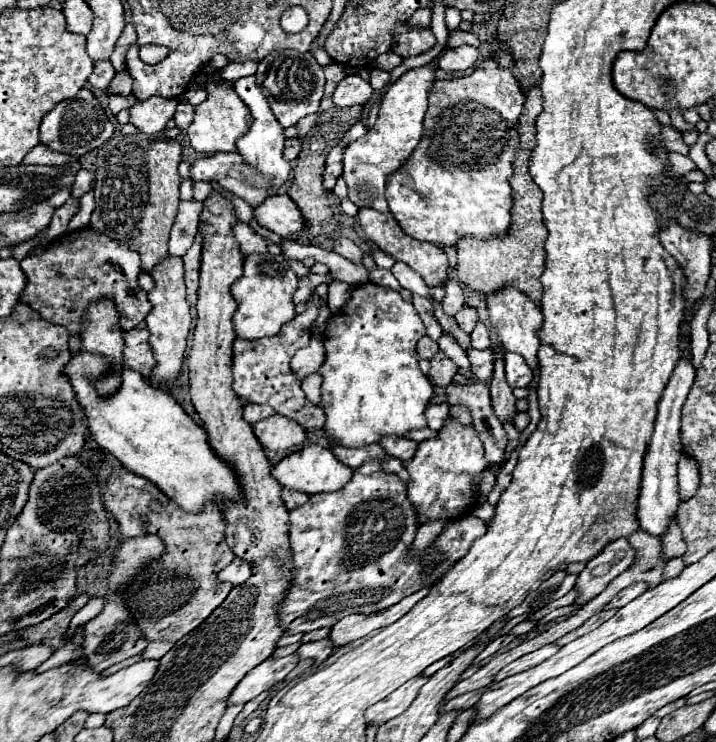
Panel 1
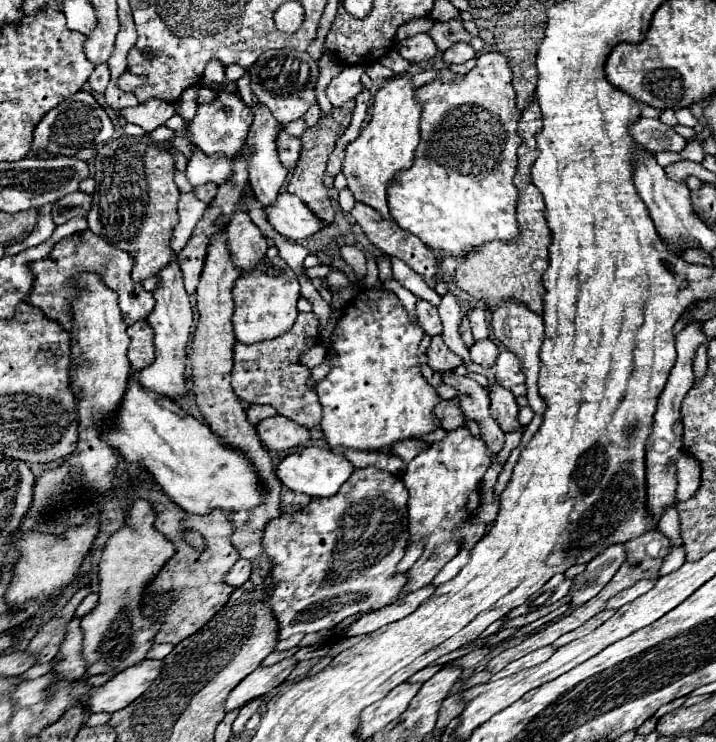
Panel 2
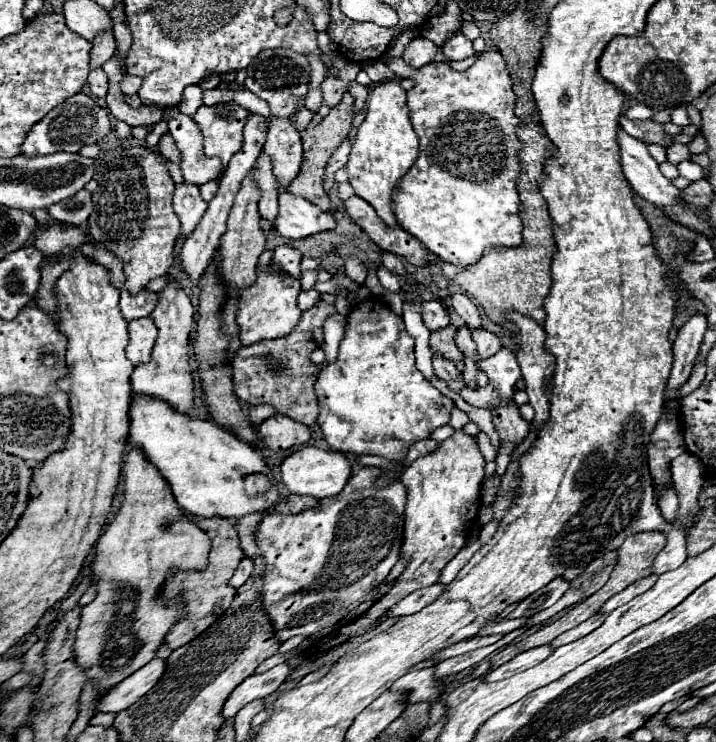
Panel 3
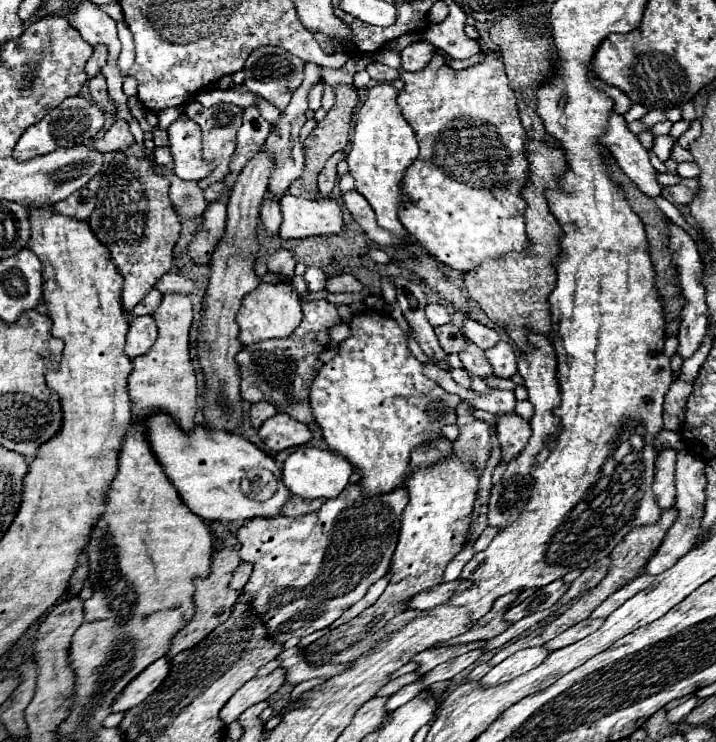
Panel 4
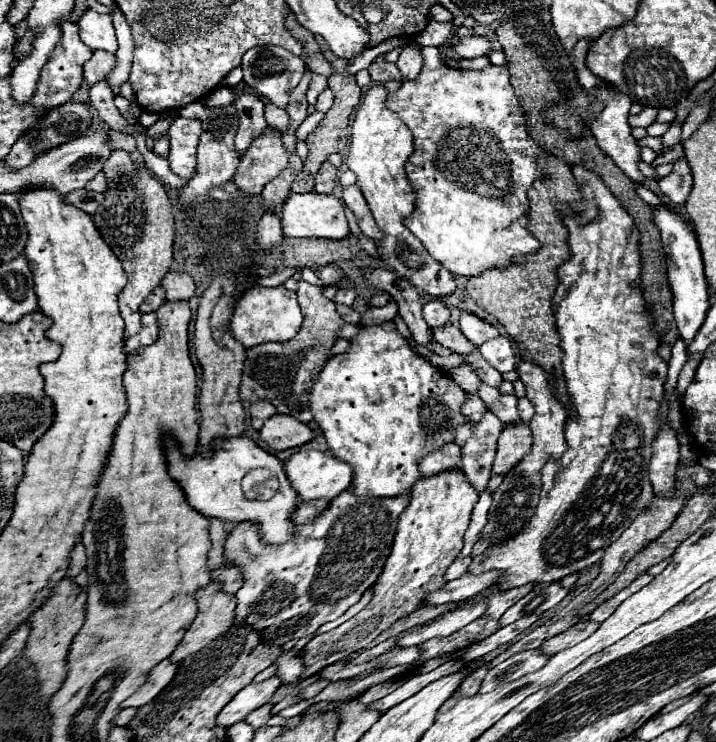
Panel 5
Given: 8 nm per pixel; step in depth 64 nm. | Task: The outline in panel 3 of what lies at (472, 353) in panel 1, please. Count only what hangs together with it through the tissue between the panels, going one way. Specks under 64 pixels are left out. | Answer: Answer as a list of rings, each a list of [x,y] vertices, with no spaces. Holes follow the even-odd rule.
[[[472,330],[472,338],[476,342],[476,358],[478,360],[490,358],[502,346],[500,340],[492,332],[488,332],[488,330]]]

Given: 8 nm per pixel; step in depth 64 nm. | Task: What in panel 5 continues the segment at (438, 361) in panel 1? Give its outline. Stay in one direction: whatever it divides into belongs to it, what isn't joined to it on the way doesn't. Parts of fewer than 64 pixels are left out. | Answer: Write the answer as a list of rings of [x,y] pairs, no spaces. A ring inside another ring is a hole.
[[[446,324],[446,326],[436,328],[434,330],[434,340],[440,346],[444,346],[444,348],[456,352],[456,354],[470,354],[470,352],[476,350],[476,346],[472,342],[468,342],[468,338],[464,338],[460,328],[454,326],[454,324]]]

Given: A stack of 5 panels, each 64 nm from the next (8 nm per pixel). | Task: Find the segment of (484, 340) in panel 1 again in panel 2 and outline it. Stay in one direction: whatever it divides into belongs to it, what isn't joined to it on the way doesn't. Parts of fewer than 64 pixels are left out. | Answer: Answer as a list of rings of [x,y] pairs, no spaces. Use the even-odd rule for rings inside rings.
[[[468,308],[466,314],[470,318],[470,328],[472,328],[472,334],[474,334],[474,342],[490,338],[490,330],[488,330],[488,324],[486,324],[484,310],[482,308]]]

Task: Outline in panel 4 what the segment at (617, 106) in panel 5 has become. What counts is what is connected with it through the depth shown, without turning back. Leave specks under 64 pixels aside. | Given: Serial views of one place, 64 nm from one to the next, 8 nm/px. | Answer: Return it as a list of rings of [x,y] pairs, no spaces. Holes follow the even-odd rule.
[[[612,112],[608,120],[608,132],[604,134],[602,142],[616,158],[620,170],[638,186],[644,196],[664,196],[664,186],[656,180],[658,172],[650,162],[650,154],[640,144],[640,140],[626,128],[624,116]]]

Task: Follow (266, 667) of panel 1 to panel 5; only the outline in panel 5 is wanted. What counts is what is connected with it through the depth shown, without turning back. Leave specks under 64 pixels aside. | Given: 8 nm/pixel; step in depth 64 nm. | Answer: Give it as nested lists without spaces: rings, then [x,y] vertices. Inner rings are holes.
[[[272,676],[264,682],[250,682],[248,686],[244,686],[224,708],[222,712],[218,714],[216,718],[216,724],[218,726],[232,726],[234,722],[240,722],[246,718],[248,712],[252,712],[254,708],[270,702],[270,698],[274,696],[274,692],[280,688],[282,680],[278,676]]]

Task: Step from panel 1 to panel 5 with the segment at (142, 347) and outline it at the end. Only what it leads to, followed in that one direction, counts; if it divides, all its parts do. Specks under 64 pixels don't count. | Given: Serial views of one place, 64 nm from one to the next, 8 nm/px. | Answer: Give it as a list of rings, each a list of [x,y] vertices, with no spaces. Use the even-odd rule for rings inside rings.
[[[154,312],[142,314],[142,328],[132,338],[126,338],[126,352],[134,352],[140,346],[150,346],[152,342],[156,342],[156,338],[158,338],[156,314]]]

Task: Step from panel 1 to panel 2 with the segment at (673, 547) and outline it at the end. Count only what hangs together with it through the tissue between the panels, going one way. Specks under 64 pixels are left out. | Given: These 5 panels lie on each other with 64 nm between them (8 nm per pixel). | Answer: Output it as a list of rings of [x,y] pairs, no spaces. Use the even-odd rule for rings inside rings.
[[[670,506],[670,508],[664,512],[658,530],[660,530],[666,538],[670,538],[670,544],[672,544],[672,546],[682,546],[682,534],[680,534],[680,524],[678,524],[678,510],[676,510],[676,506]]]

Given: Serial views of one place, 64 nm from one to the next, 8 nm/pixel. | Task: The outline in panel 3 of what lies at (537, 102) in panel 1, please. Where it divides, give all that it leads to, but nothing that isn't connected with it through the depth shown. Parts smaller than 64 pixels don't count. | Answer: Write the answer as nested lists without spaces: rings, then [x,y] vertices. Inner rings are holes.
[[[532,116],[520,122],[518,138],[522,142],[522,148],[520,148],[522,170],[516,182],[518,192],[520,192],[520,218],[524,224],[522,244],[514,248],[486,250],[484,256],[474,266],[468,266],[456,274],[454,284],[458,284],[466,294],[476,298],[480,306],[484,308],[486,316],[496,324],[504,324],[504,316],[510,310],[532,316],[536,318],[536,322],[544,324],[544,318],[546,318],[544,298],[548,296],[548,290],[550,290],[550,258],[556,252],[556,246],[554,246],[554,224],[548,216],[546,202],[538,190],[538,180],[544,174],[544,170],[540,168],[544,162],[544,156],[554,146],[544,136],[538,116]]]

